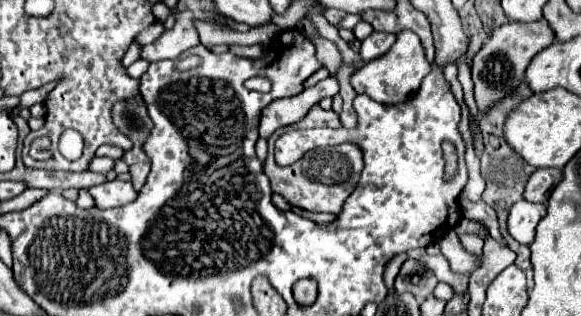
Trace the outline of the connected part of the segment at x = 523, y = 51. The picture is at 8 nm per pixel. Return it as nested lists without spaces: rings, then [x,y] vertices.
[[[538,19],[536,23],[506,23],[502,27],[496,27],[488,41],[482,45],[482,49],[472,57],[472,81],[474,81],[474,99],[480,109],[480,115],[488,113],[490,107],[494,107],[500,99],[512,95],[518,85],[524,83],[524,73],[532,57],[542,51],[544,47],[552,45],[554,31],[550,29],[546,19]]]

